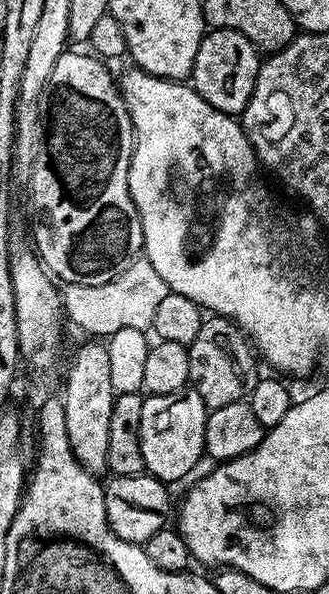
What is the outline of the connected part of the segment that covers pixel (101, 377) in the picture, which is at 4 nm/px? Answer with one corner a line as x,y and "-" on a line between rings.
86,341
74,355
66,373
66,395
61,396
64,417
68,425
68,441
74,456
85,471
102,473
107,470
108,425
112,417
112,405
116,392
112,389
112,376
108,365
108,349
105,342

